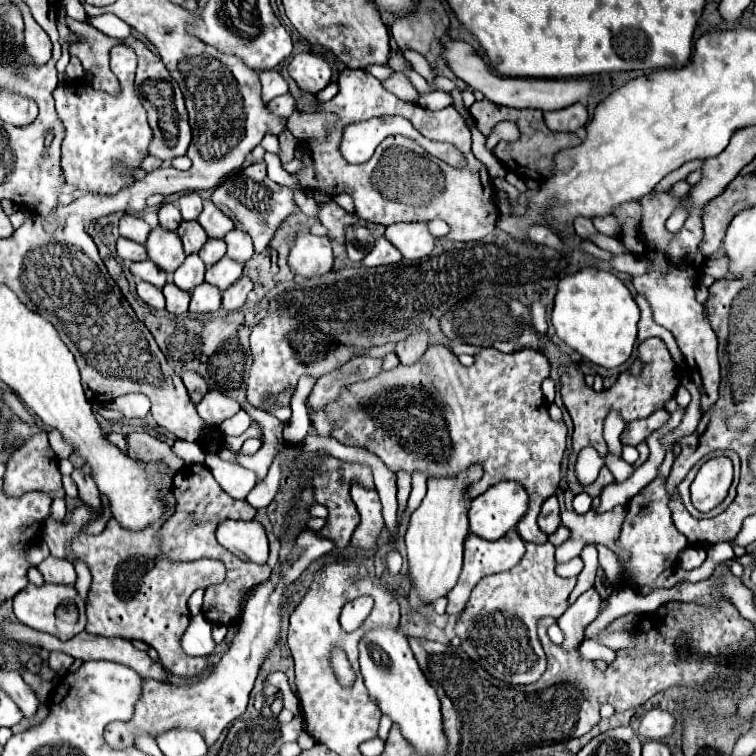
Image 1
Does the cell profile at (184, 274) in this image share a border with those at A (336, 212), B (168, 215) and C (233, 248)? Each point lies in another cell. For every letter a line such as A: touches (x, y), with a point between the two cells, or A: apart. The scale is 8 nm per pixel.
A: apart
B: apart
C: apart

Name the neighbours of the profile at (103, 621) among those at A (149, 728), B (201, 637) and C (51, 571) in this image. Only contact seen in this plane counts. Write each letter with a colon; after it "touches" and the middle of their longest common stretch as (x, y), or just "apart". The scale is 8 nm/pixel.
A: touches (194, 678)
B: touches (182, 647)
C: touches (57, 557)

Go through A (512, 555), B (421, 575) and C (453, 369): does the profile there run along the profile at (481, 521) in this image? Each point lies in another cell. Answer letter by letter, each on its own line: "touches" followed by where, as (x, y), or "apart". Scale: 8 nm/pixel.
A: touches (491, 540)
B: touches (467, 517)
C: touches (520, 486)

